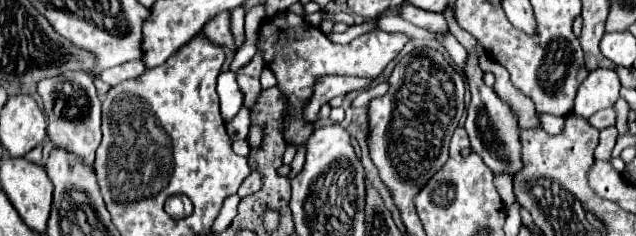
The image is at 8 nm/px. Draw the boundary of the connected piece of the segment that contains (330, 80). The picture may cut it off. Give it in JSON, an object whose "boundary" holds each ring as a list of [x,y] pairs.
{"boundary":[[[326,75],[322,79],[318,79],[318,83],[314,85],[314,95],[306,101],[304,111],[304,119],[306,121],[316,121],[318,111],[324,103],[328,103],[332,97],[338,95],[346,95],[350,91],[362,91],[372,83],[372,79],[366,77],[340,77],[340,75]]]}

